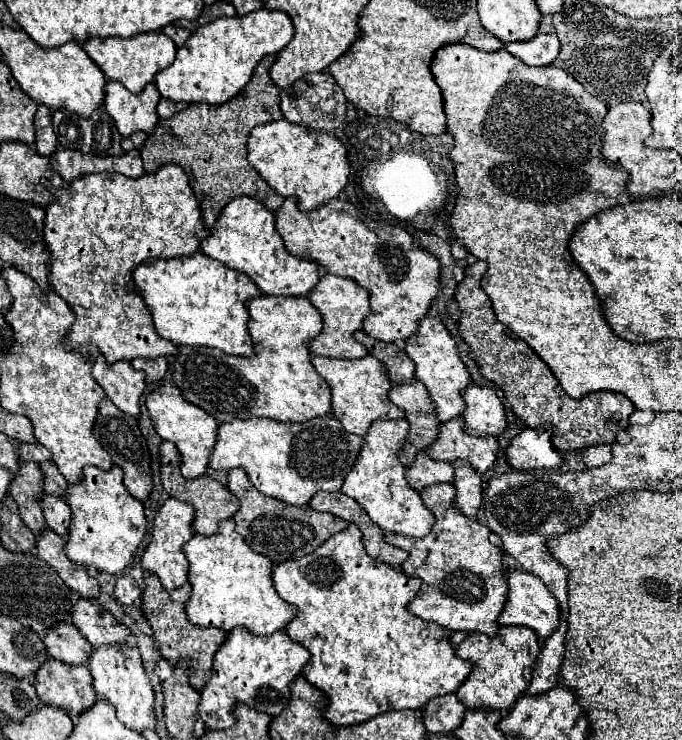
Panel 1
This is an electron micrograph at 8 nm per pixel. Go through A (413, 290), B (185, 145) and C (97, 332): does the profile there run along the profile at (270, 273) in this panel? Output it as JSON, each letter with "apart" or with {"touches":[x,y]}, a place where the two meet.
{"A":{"touches":[289,250]},"B":{"touches":[235,198]},"C":{"touches":[202,239]}}

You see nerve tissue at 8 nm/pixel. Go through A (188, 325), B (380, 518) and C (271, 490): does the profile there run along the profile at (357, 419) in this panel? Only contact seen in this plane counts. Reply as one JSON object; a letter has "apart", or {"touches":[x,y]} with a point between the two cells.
{"A":"apart","B":{"touches":[381,419]},"C":{"touches":[344,428]}}

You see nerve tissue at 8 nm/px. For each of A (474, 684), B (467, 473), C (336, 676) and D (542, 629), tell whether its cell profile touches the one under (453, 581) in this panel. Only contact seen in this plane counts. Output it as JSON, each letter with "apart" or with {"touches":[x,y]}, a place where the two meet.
{"A":{"touches":[486,634]},"B":{"touches":[455,506]},"C":{"touches":[414,597]},"D":{"touches":[506,596]}}

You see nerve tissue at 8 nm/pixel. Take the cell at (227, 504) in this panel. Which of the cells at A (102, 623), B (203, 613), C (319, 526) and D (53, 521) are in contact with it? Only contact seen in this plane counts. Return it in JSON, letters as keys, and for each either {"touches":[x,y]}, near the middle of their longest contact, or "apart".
{"A":"apart","B":{"touches":[215,532]},"C":{"touches":[236,498]},"D":"apart"}

